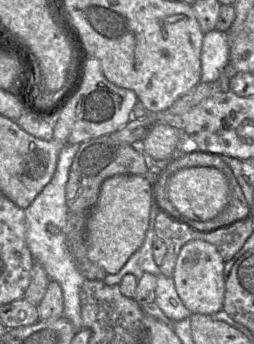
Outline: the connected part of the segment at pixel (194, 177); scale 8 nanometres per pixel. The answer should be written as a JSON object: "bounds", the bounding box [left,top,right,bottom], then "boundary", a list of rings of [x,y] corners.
{"bounds":[167,167,229,221],"boundary":[[[190,167],[178,170],[167,181],[168,199],[179,216],[195,221],[216,217],[228,204],[229,185],[226,176],[214,167]]]}

